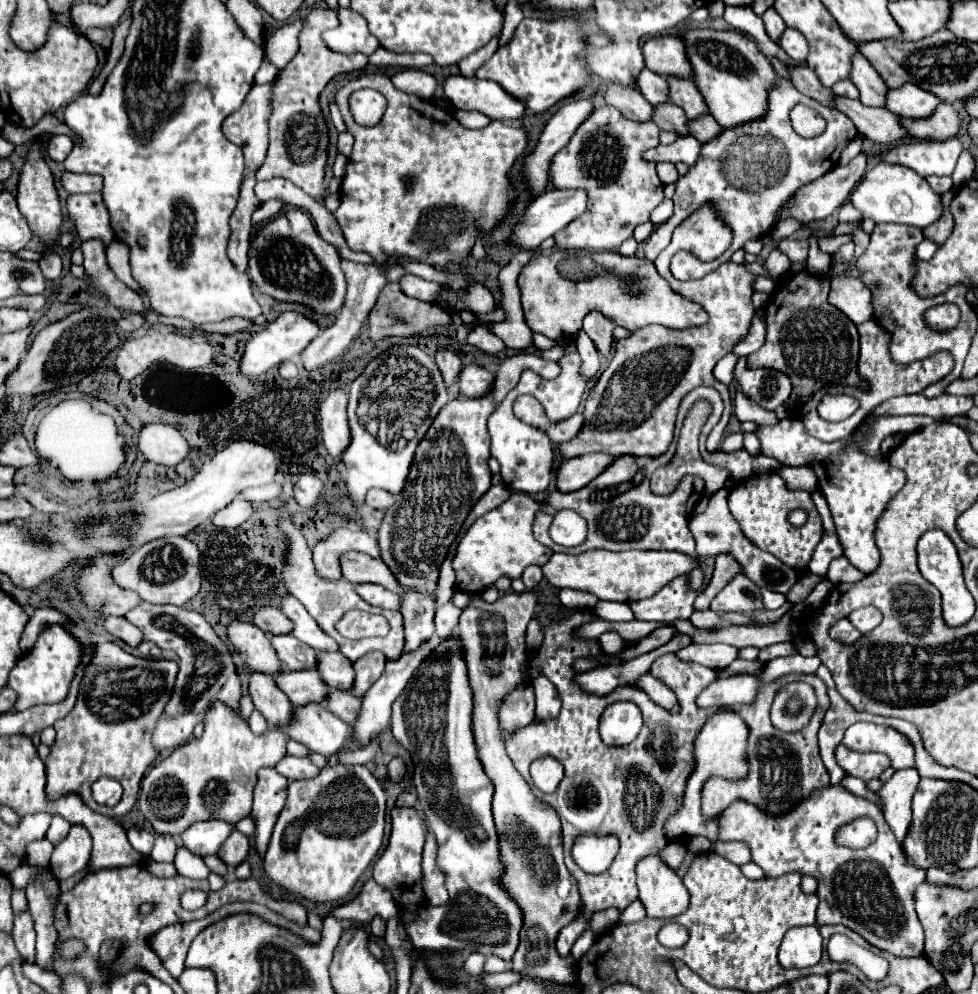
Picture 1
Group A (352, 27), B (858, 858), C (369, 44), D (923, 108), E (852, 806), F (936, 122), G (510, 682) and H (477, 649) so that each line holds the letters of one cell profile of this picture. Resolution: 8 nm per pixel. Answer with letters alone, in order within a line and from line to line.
A C
B E
D
F
G H

